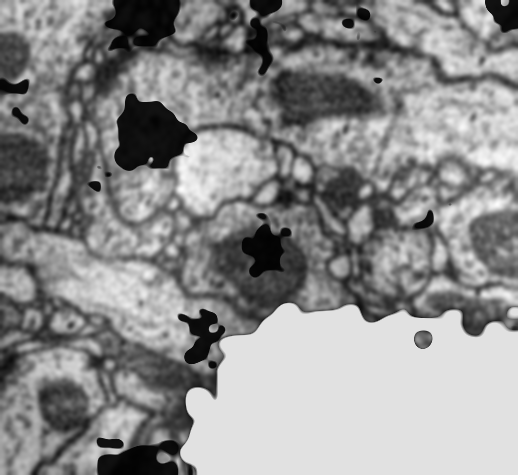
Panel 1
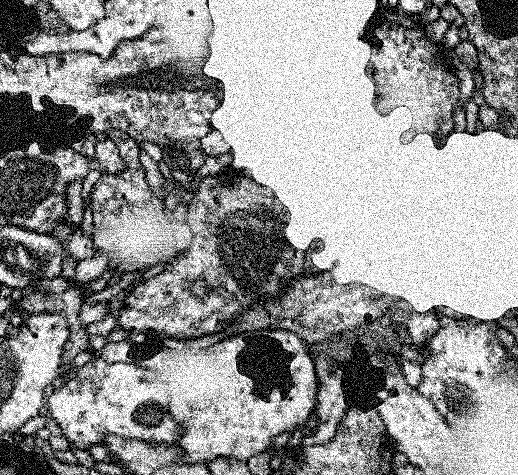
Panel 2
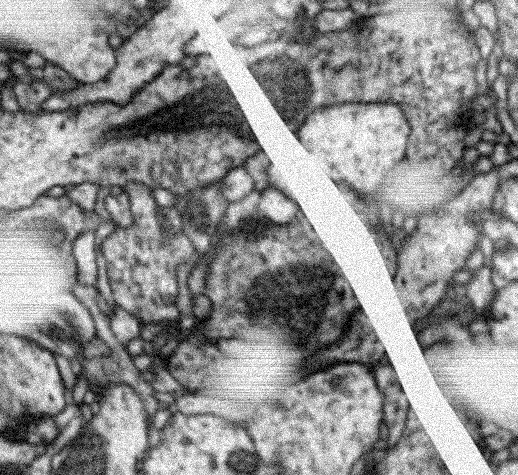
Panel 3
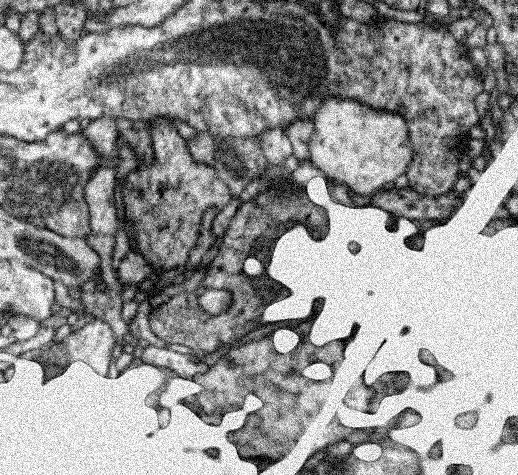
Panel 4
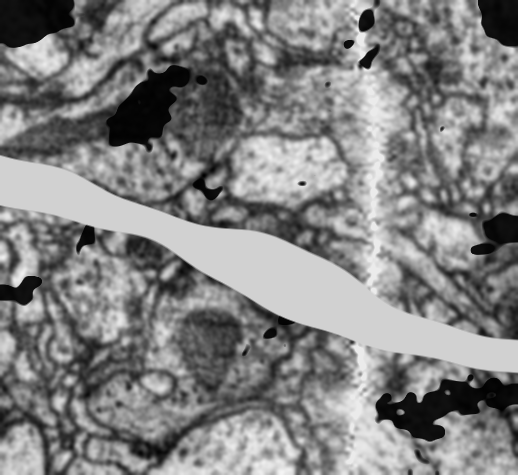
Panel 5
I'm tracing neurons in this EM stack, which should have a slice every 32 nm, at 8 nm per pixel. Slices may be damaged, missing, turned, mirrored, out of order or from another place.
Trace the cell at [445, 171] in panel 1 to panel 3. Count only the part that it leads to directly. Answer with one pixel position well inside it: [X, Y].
[85, 195]

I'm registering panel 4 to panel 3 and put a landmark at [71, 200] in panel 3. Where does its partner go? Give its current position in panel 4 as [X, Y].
[87, 137]

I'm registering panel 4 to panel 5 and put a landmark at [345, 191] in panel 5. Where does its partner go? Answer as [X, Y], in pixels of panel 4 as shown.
[407, 178]

